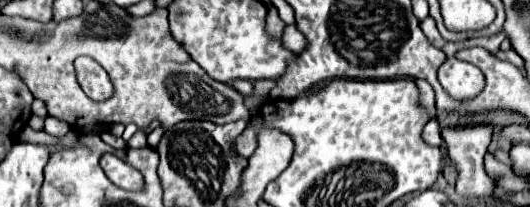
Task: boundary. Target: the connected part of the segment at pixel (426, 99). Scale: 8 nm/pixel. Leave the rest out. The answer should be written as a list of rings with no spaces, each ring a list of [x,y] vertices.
[[[419,79],[415,83],[417,83],[419,91],[421,91],[421,105],[427,109],[427,113],[431,117],[435,117],[435,111],[437,109],[435,109],[435,91],[433,91],[433,87],[427,81],[423,81],[423,79]]]

